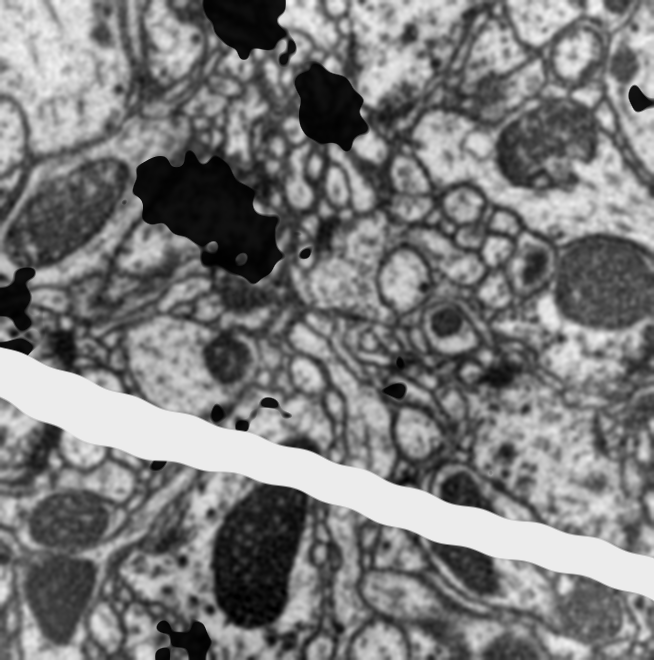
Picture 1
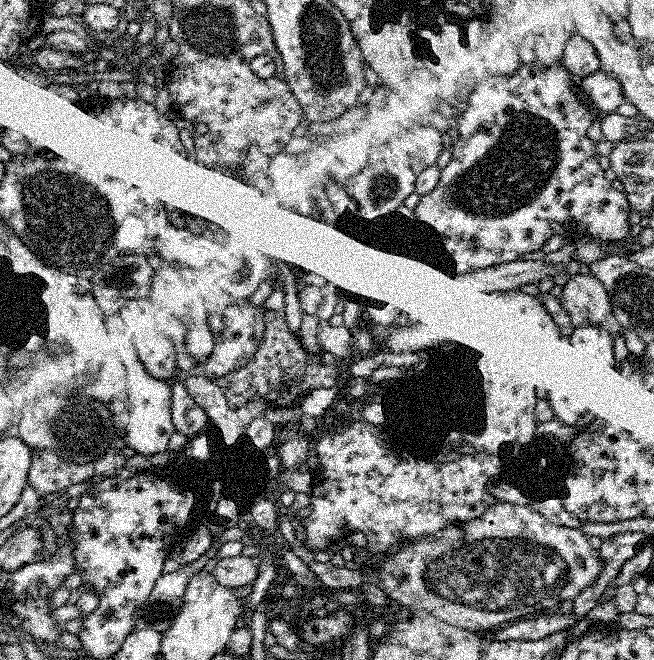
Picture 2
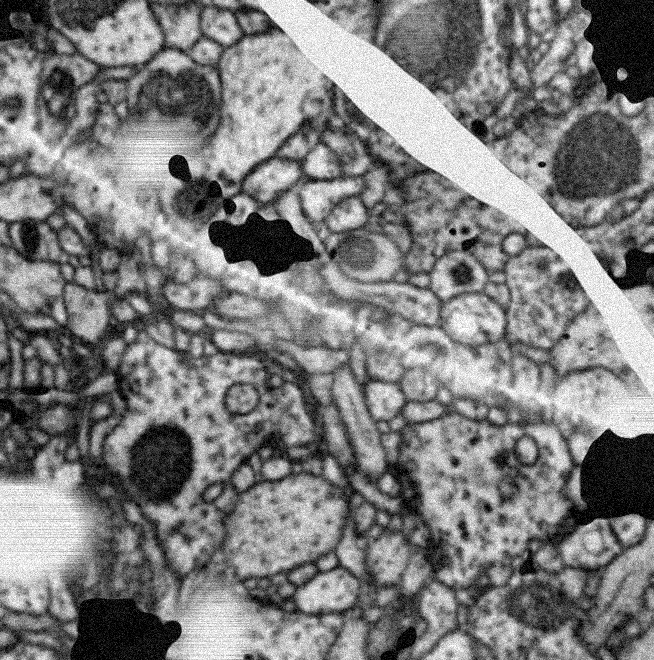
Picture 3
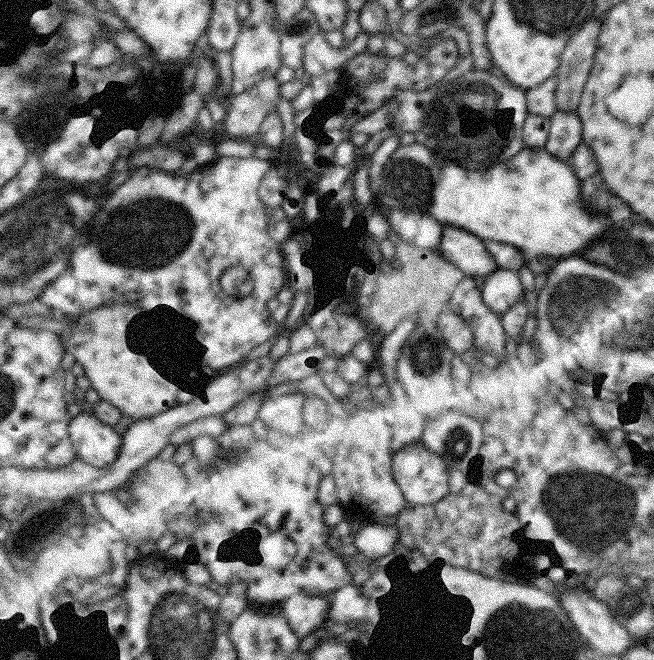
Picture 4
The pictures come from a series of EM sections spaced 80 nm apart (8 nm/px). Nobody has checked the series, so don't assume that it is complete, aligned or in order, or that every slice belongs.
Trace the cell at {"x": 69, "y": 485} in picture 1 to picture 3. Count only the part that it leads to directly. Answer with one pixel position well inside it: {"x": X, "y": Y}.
{"x": 388, "y": 556}

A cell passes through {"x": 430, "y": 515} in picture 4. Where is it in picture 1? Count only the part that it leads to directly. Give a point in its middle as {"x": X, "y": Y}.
{"x": 474, "y": 560}

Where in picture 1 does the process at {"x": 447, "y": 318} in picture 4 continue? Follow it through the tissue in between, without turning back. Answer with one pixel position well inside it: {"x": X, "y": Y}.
{"x": 493, "y": 292}

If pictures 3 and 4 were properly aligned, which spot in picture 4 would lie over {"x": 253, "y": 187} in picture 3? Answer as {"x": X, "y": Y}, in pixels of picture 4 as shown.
{"x": 445, "y": 230}

